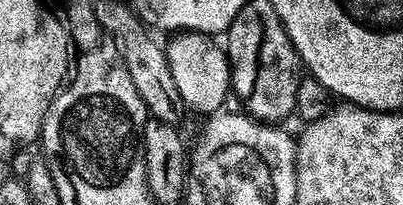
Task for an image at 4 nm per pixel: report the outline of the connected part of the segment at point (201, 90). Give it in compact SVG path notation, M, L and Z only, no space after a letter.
M184 31L172 38L169 44L166 43L165 49L180 101L204 116L218 113L229 97L232 85L232 70L229 69L229 59L222 45L212 35L193 31Z

